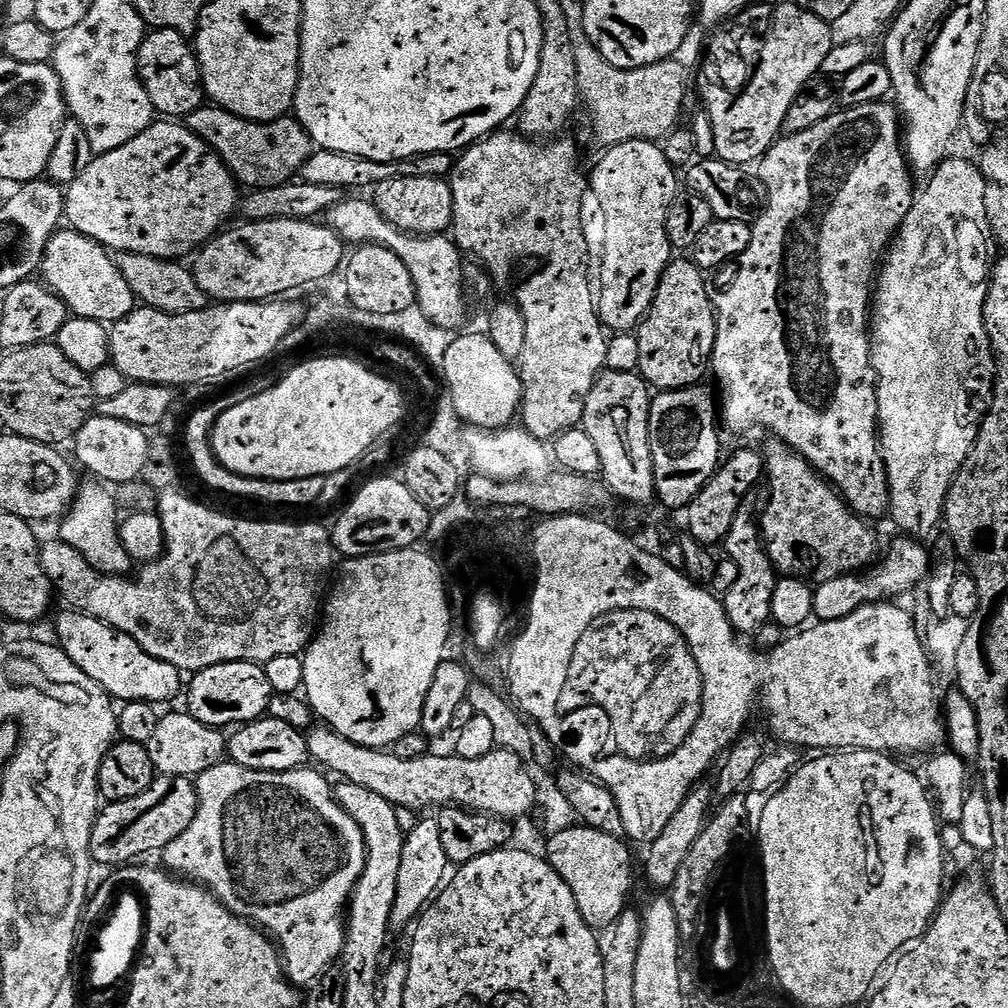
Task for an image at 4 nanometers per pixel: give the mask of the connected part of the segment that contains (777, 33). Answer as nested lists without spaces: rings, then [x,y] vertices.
[[[788,2],[773,11],[770,34],[772,40],[768,40],[768,48],[764,48],[764,68],[760,68],[756,84],[752,84],[736,104],[716,100],[716,92],[712,92],[712,88],[706,87],[701,92],[703,111],[714,126],[716,156],[728,164],[752,166],[764,159],[783,133],[786,114],[790,114],[794,98],[798,98],[800,91],[821,75],[822,62],[834,47],[829,24],[802,10],[795,2]]]

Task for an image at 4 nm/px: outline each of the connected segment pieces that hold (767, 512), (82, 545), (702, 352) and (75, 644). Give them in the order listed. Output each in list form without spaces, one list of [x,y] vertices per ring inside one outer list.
[[[772,442],[769,448],[763,449],[763,454],[769,496],[759,521],[760,535],[764,537],[764,549],[770,562],[777,566],[782,562],[796,562],[795,571],[800,574],[808,574],[804,572],[816,568],[820,582],[867,569],[882,548],[879,534],[868,525],[871,523],[847,510],[844,497],[836,487],[793,448]]]
[[[88,478],[79,485],[76,499],[70,507],[67,516],[60,522],[60,532],[58,538],[72,549],[78,550],[86,558],[90,566],[107,576],[129,575],[134,568],[132,556],[122,546],[119,532],[120,513],[116,506],[115,498],[101,481]]]
[[[676,258],[668,265],[658,282],[654,302],[635,333],[640,359],[638,371],[653,389],[691,388],[699,385],[704,375],[709,375],[712,347],[716,341],[716,309],[713,293],[708,293],[708,284],[704,280],[707,280],[705,272],[697,264],[692,263],[691,259]]]
[[[67,611],[60,612],[56,616],[57,638],[55,637],[55,639],[58,641],[59,647],[63,648],[65,654],[72,659],[74,666],[78,666],[78,670],[82,670],[90,678],[94,678],[94,682],[101,684],[109,696],[117,701],[122,700],[121,702],[144,701],[155,706],[162,706],[167,700],[174,699],[179,692],[181,695],[182,673],[180,669],[170,666],[170,662],[162,662],[158,658],[146,654],[146,650],[142,650],[142,646],[138,646],[138,642],[134,638],[130,638],[130,634],[126,634],[98,618],[88,616],[85,612]]]

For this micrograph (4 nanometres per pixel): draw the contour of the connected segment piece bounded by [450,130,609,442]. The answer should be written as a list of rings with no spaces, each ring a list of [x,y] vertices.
[[[497,130],[491,136],[476,141],[469,148],[459,153],[453,163],[450,173],[450,183],[454,196],[454,214],[452,215],[451,239],[455,240],[461,253],[473,252],[485,272],[492,277],[492,283],[497,289],[509,288],[512,291],[511,299],[519,304],[522,318],[526,318],[526,350],[522,350],[518,361],[520,381],[524,387],[524,397],[520,403],[518,413],[525,432],[529,432],[535,440],[551,442],[564,432],[577,427],[584,419],[586,398],[590,398],[590,390],[594,382],[606,368],[606,354],[608,353],[609,337],[606,329],[600,322],[598,311],[598,296],[594,291],[594,280],[588,277],[588,236],[584,233],[584,192],[586,196],[586,176],[580,173],[580,162],[576,158],[576,148],[565,138],[556,138],[551,142],[533,142],[515,131]]]

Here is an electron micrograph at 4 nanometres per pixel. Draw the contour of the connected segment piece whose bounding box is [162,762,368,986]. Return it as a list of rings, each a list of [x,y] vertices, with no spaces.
[[[221,762],[203,772],[195,781],[195,785],[196,793],[200,798],[200,807],[196,809],[196,817],[194,822],[190,822],[188,829],[178,838],[174,838],[174,842],[170,842],[162,849],[165,864],[163,867],[189,881],[199,881],[203,887],[212,892],[220,903],[225,904],[232,911],[233,916],[239,916],[253,925],[259,926],[269,937],[274,938],[282,953],[283,963],[286,965],[286,975],[293,985],[301,986],[300,984],[308,983],[311,985],[313,982],[319,981],[327,973],[324,971],[332,963],[336,964],[341,959],[346,939],[346,909],[349,907],[356,884],[359,882],[360,876],[364,872],[364,865],[368,860],[368,847],[365,844],[364,831],[358,825],[356,817],[341,808],[334,795],[333,785],[328,785],[312,769],[312,766],[295,768],[289,772],[259,772],[243,768],[241,764]]]

